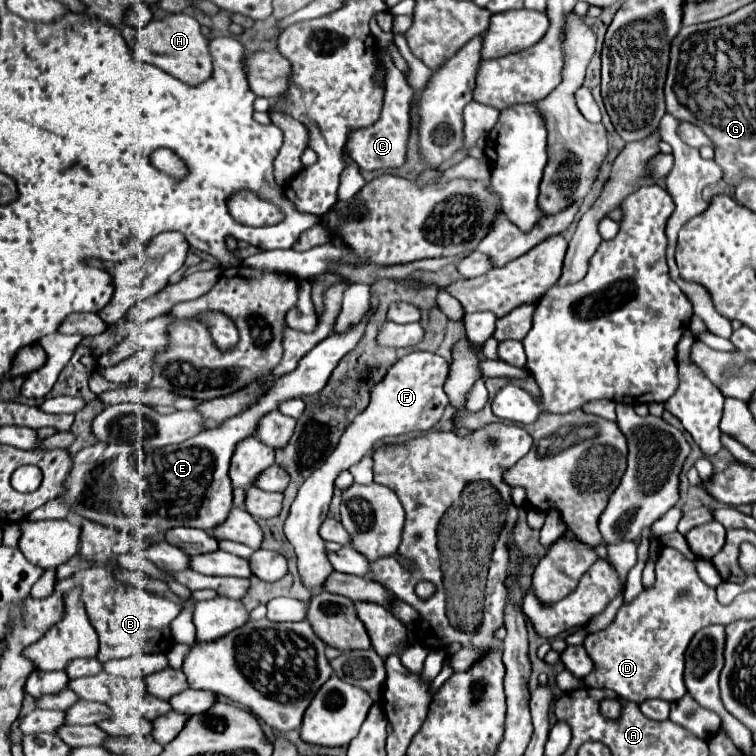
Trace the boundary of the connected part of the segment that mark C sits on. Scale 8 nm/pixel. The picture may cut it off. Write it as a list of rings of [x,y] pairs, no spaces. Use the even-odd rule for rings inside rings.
[[[382,50],[386,56],[386,64],[390,64],[390,76],[386,78],[386,94],[384,94],[384,106],[378,122],[374,122],[368,128],[354,130],[348,136],[346,148],[352,160],[358,162],[360,170],[386,170],[386,168],[398,168],[406,162],[406,142],[408,142],[408,128],[410,128],[410,100],[414,90],[406,84],[404,74],[390,62],[390,56]]]

